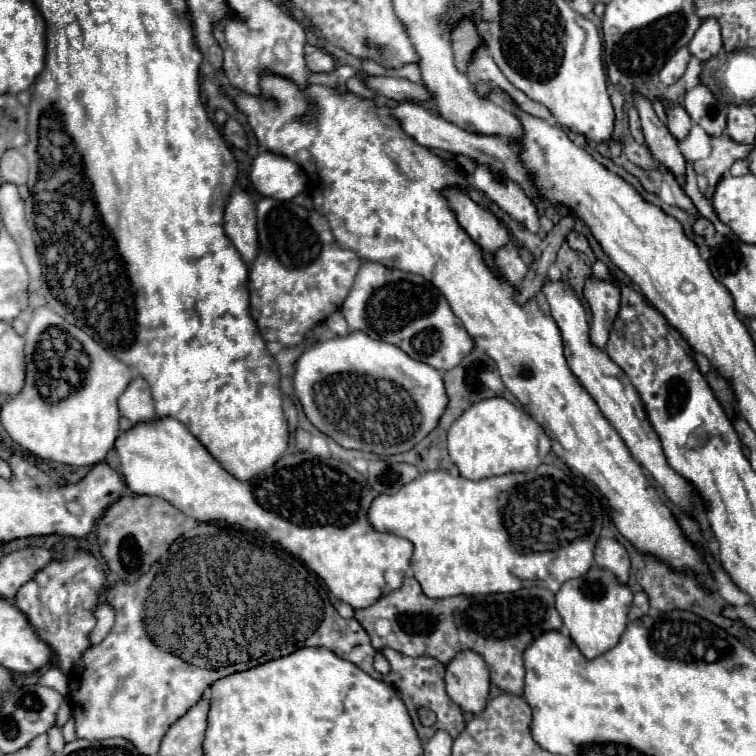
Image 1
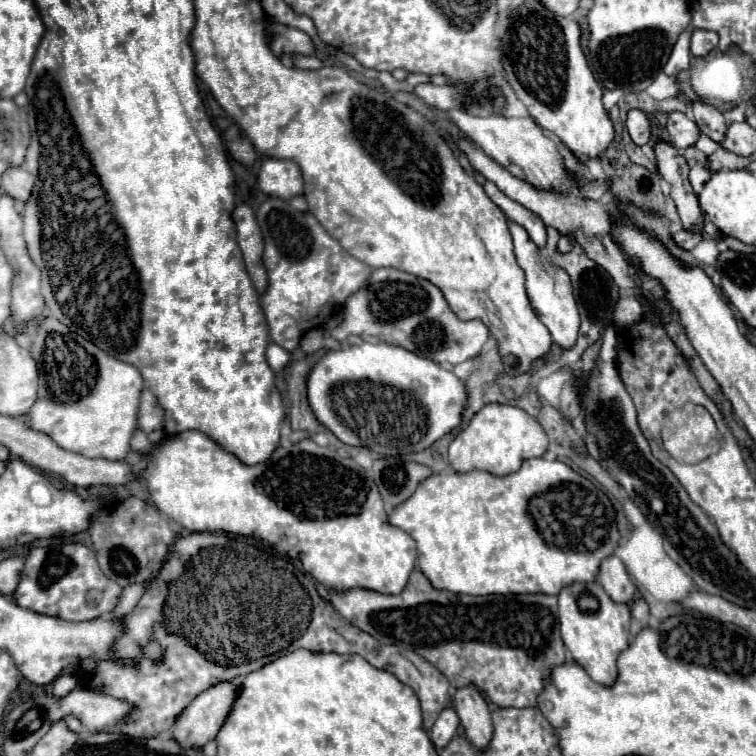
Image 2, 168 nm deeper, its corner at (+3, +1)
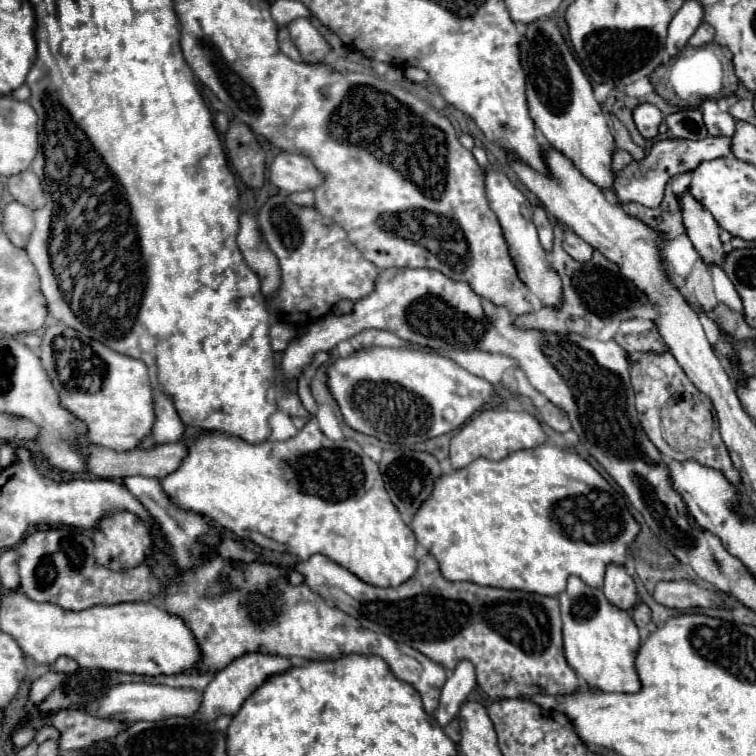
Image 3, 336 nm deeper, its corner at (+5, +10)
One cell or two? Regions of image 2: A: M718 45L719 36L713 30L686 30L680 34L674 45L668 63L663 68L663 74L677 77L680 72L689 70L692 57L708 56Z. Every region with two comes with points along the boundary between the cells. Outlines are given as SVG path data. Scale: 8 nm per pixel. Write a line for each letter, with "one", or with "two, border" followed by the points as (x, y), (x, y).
A: two, border (693, 29), (690, 32), (689, 38), (691, 57)

